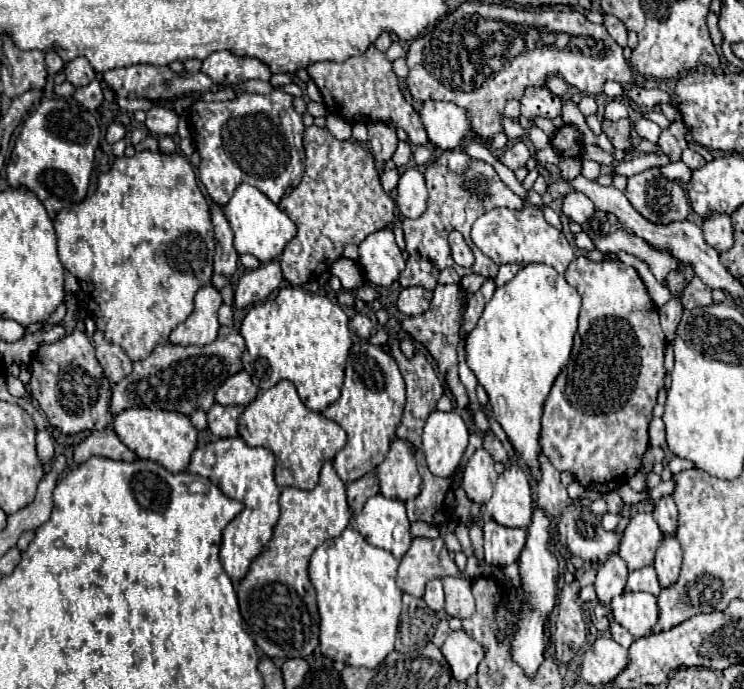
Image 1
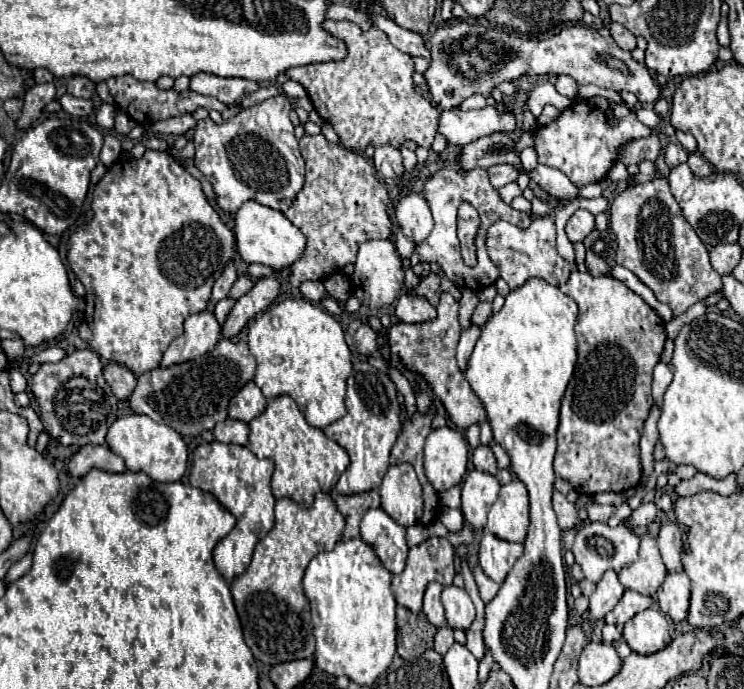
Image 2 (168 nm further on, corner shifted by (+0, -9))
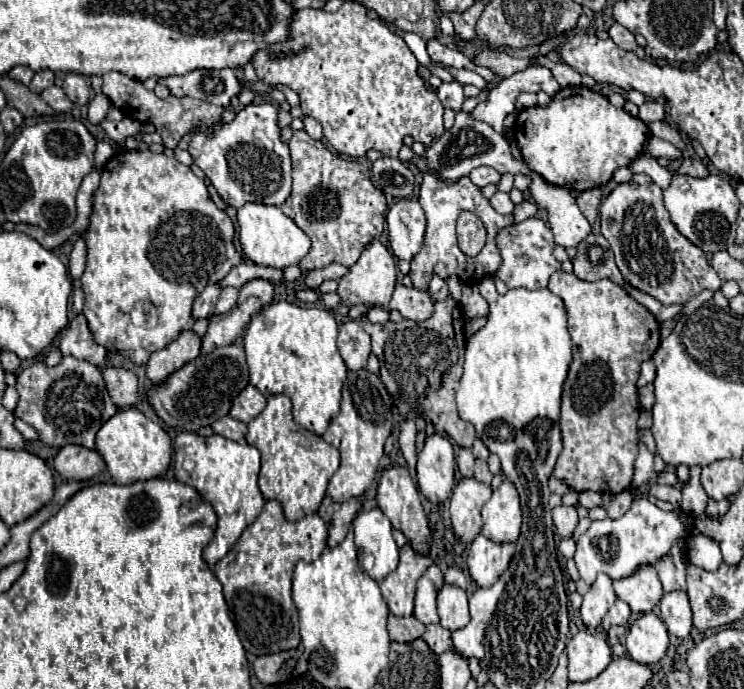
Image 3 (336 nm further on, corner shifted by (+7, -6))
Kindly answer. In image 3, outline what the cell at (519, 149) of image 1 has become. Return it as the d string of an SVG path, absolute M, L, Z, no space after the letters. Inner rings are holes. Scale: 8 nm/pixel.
M480 166L480 168L474 168L474 170L470 172L470 180L472 180L478 188L484 188L486 184L498 184L500 174L498 174L494 168Z

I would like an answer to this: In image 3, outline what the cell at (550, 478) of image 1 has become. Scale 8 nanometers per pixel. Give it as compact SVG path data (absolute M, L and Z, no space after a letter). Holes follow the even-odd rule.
M556 506L552 508L552 518L554 518L554 526L558 536L570 536L578 524L578 514L574 506Z

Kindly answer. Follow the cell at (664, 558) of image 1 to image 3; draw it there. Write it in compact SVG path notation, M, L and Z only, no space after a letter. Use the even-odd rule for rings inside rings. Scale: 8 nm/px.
M674 590L662 596L660 618L668 626L668 632L676 638L686 638L692 630L692 610L688 604L688 594L684 590Z

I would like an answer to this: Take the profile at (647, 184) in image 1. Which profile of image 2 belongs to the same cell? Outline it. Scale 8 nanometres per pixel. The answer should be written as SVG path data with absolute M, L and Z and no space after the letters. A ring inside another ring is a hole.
M653 179L651 183L635 185L629 191L619 193L609 207L609 225L611 225L611 229L615 233L615 241L617 241L617 259L615 261L619 265L627 267L629 271L633 271L649 289L653 289L655 297L661 303L667 303L673 309L675 315L685 313L691 305L705 299L711 293L717 293L723 287L721 275L709 263L709 253L707 253L705 245L701 243L701 239L697 237L693 227L681 215L681 209L669 191L667 179Z

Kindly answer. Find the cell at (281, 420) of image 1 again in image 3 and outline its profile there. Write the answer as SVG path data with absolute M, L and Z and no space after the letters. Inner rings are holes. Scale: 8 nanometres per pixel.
M284 394L268 398L266 408L248 424L246 442L260 450L260 492L266 500L278 500L288 520L300 520L318 510L328 480L340 466L340 452L324 442L318 434L304 430L292 418L292 402Z

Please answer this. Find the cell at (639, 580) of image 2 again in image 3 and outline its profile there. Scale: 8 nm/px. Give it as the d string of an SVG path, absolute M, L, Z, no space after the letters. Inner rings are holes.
M650 564L638 566L630 578L614 580L614 592L632 608L634 614L652 612L664 594L658 574Z

